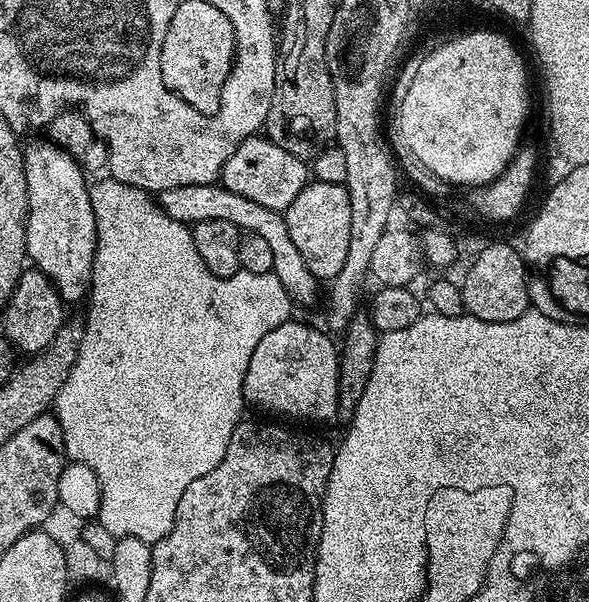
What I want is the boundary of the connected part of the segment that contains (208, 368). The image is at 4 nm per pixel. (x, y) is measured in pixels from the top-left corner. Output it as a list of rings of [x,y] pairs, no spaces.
[[[112,178],[104,179],[97,181],[94,179],[89,189],[91,210],[95,214],[97,223],[97,256],[93,259],[91,299],[88,301],[89,317],[83,320],[84,332],[78,357],[58,396],[54,398],[51,408],[63,430],[66,457],[70,461],[86,464],[98,476],[98,482],[101,484],[99,523],[116,538],[130,536],[152,546],[171,530],[175,522],[175,510],[179,506],[179,498],[183,498],[183,490],[187,490],[187,486],[191,486],[195,478],[203,478],[203,474],[211,474],[211,470],[215,470],[215,466],[223,462],[223,454],[227,454],[231,434],[243,419],[241,408],[246,407],[243,378],[247,374],[251,354],[255,354],[255,346],[263,342],[263,334],[271,334],[275,326],[284,324],[290,319],[292,312],[289,311],[294,311],[295,305],[289,299],[287,290],[283,290],[283,282],[279,282],[279,278],[275,278],[272,272],[251,274],[239,271],[222,280],[218,276],[211,275],[199,258],[199,250],[195,250],[190,225],[181,224],[175,218],[171,218],[163,211],[160,203],[141,188]]]

